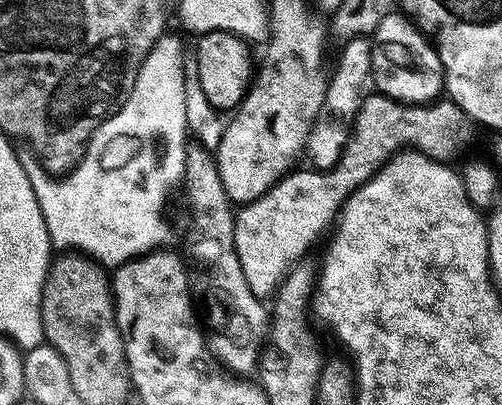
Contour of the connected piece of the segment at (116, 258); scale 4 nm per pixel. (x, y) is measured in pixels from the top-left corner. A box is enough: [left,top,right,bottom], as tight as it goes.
[22,34,188,266]

